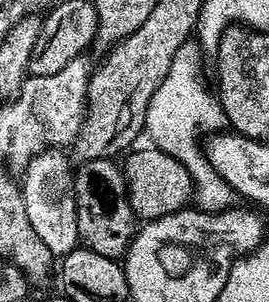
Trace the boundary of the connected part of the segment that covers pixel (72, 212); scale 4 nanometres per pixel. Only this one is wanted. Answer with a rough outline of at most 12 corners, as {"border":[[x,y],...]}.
{"border":[[41,151],[20,186],[56,257],[79,246],[72,159]]}

